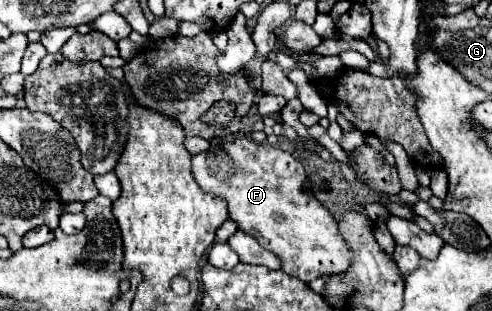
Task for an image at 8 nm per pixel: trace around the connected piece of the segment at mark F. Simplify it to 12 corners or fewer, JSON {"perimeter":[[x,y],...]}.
{"perimeter":[[248,138],[192,156],[198,186],[312,282],[350,248],[290,152]]}

